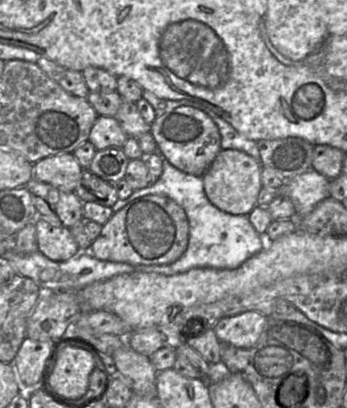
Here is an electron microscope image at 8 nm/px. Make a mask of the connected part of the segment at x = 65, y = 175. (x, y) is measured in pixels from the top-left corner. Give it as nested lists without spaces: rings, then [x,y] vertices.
[[[72,153],[49,156],[33,165],[34,180],[66,192],[75,191],[84,171]]]

